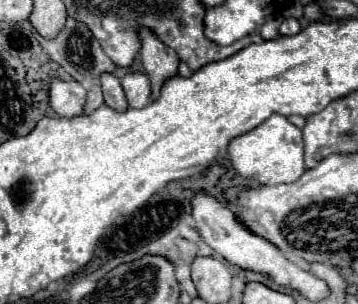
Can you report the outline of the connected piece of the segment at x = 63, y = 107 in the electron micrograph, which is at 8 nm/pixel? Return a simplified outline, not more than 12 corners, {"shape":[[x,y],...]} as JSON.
{"shape":[[60,78],[50,84],[50,106],[58,116],[82,116],[86,90]]}

